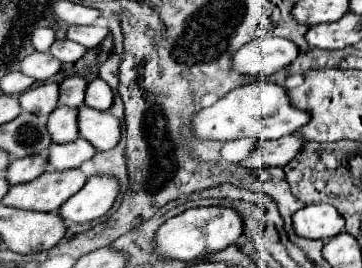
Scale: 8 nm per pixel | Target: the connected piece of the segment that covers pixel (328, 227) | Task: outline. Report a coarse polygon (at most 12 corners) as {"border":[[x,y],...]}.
{"border":[[331,204],[295,212],[303,238],[325,240],[345,232],[345,218]]}

